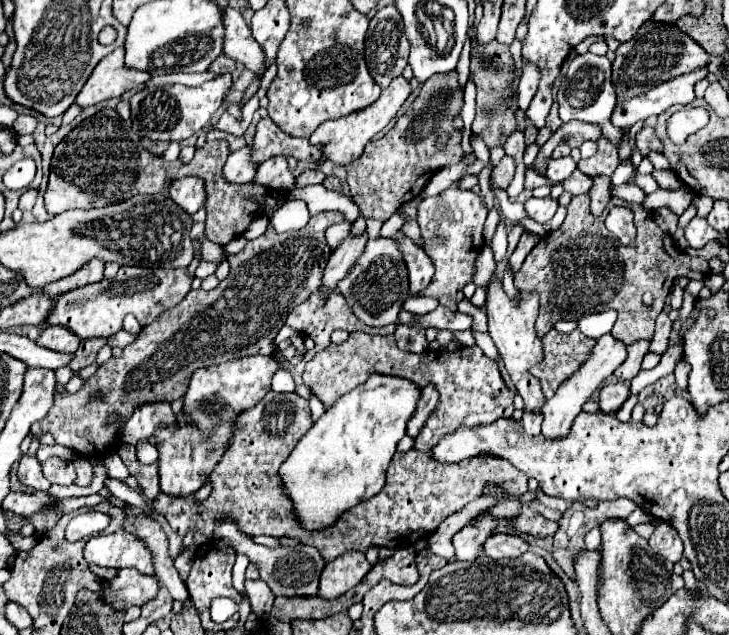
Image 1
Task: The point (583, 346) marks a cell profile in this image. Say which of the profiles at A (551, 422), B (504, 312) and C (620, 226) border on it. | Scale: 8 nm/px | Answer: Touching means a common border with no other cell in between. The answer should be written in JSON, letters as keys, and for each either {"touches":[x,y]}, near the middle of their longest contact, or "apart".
{"A":{"touches":[573,373]},"B":{"touches":[536,366]},"C":"apart"}

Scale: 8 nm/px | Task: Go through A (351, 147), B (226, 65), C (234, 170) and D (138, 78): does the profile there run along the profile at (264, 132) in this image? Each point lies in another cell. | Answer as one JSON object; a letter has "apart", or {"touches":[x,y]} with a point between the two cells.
{"A":{"touches":[316,146]},"B":"apart","C":{"touches":[250,156]},"D":"apart"}

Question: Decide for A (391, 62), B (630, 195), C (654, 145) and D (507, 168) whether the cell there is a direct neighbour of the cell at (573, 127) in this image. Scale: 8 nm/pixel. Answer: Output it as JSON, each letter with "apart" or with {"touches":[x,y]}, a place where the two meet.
{"A":"apart","B":"apart","C":"apart","D":"apart"}

